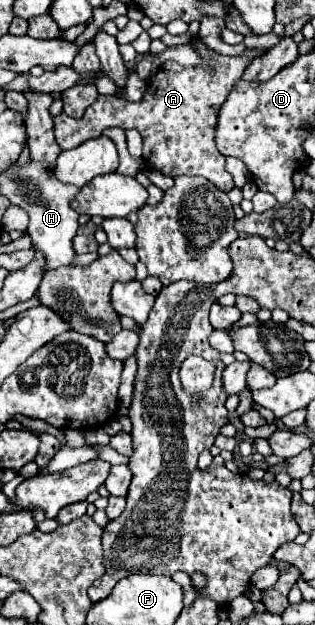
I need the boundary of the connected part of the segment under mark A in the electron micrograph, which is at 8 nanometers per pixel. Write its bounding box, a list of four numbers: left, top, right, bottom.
[53,40,265,192]

